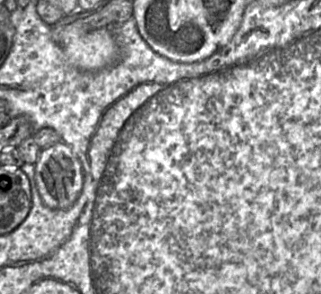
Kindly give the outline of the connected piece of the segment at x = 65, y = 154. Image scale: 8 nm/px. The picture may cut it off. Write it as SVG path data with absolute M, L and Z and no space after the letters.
M65 142L41 150L35 178L43 203L51 209L68 209L78 199L84 182L80 160Z

